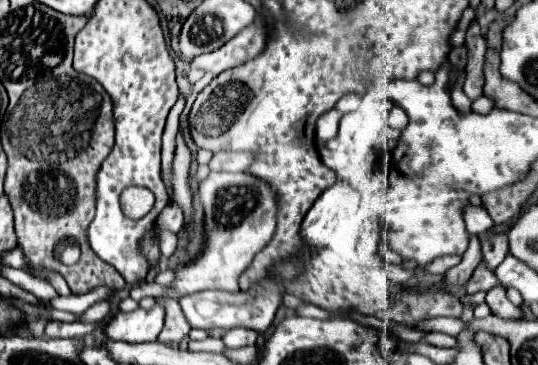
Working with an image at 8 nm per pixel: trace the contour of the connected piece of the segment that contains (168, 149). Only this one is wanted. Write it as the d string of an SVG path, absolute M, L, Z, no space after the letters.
M180 96L174 108L168 114L166 128L164 128L164 146L162 146L162 178L166 184L166 190L170 192L170 168L172 168L172 158L174 158L174 148L176 148L176 132L178 132L178 114L184 108L184 98Z

